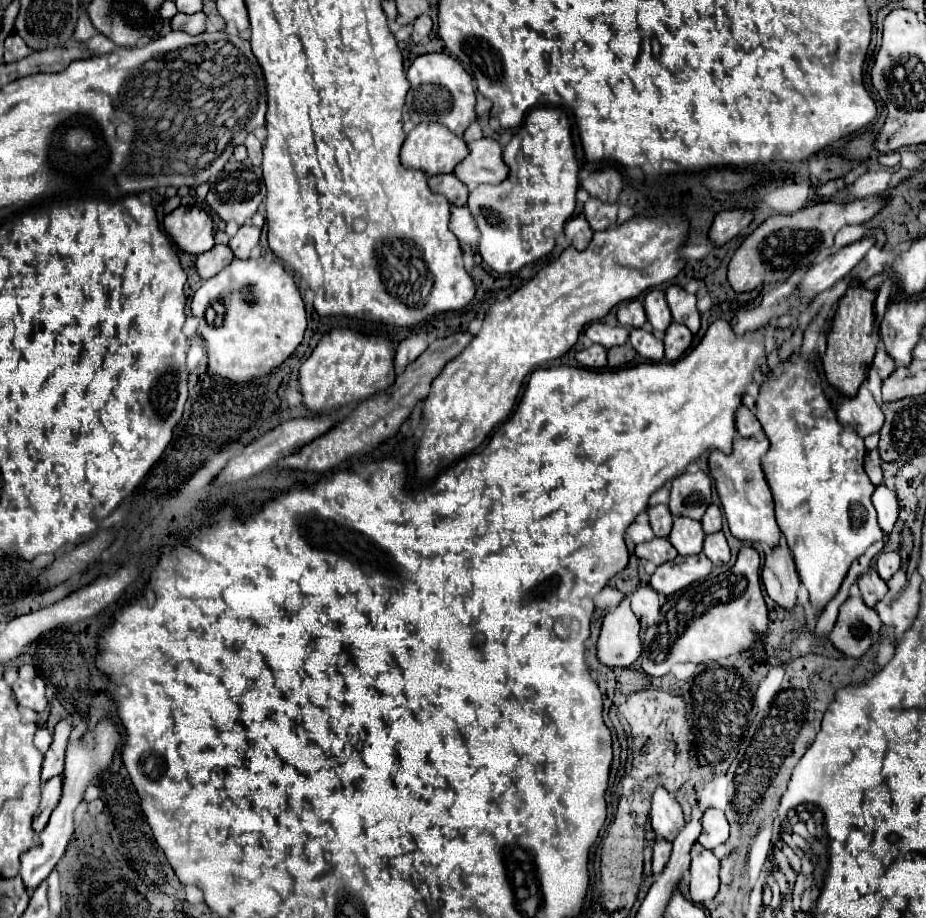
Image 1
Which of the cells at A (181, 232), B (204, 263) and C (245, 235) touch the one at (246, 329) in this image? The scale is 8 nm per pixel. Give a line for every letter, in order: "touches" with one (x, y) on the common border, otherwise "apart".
A: apart
B: touches (222, 268)
C: touches (243, 259)

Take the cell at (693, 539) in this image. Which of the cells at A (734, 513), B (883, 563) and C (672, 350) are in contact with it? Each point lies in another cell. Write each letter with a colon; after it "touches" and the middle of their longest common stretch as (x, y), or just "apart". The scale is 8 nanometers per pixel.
A: apart
B: apart
C: apart

